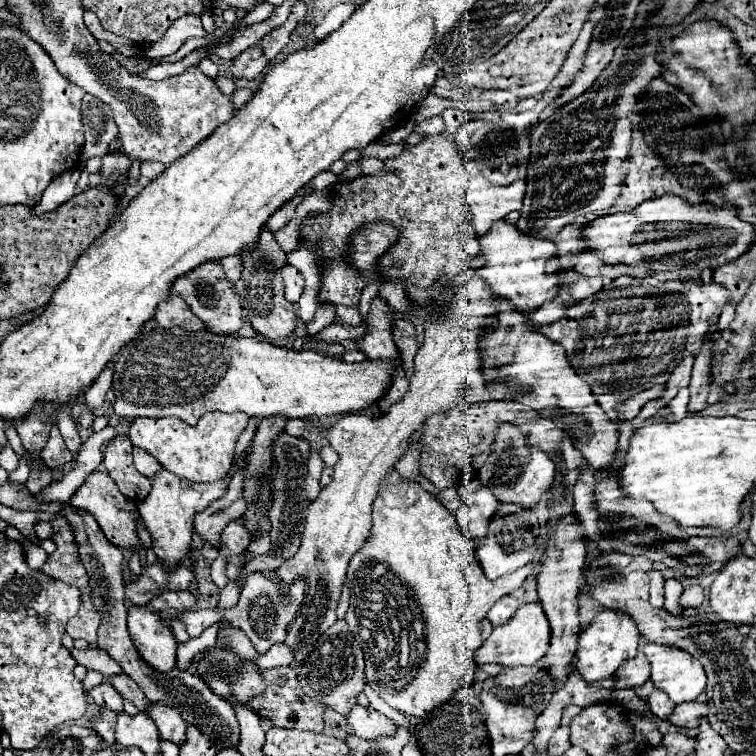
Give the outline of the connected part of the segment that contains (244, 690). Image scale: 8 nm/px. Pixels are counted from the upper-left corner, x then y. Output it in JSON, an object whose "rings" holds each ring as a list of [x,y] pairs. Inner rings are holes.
{"rings":[[[218,644],[214,648],[208,648],[206,652],[202,652],[192,662],[192,672],[196,676],[200,676],[214,694],[222,696],[228,702],[238,702],[244,706],[250,706],[250,702],[256,696],[262,696],[262,692],[266,690],[262,670],[254,664],[254,660],[242,660],[236,652],[232,652],[230,648],[222,648]]]}

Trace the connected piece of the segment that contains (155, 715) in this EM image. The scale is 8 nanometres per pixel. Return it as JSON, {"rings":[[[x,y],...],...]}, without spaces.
{"rings":[[[152,704],[148,714],[156,722],[160,738],[170,740],[178,746],[186,742],[186,722],[182,720],[182,716],[178,716],[178,712],[174,712],[172,708],[162,708],[162,704]]]}

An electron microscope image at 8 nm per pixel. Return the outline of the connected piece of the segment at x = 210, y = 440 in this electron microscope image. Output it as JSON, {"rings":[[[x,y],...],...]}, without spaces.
{"rings":[[[244,412],[204,414],[196,426],[188,426],[178,418],[138,418],[132,420],[128,436],[134,446],[152,454],[166,470],[174,472],[176,476],[190,482],[214,482],[224,478],[230,470],[236,440],[246,428],[248,420],[250,418]]]}

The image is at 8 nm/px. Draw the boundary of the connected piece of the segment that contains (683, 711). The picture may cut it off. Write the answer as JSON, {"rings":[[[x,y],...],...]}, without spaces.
{"rings":[[[686,702],[686,704],[678,704],[674,714],[670,716],[668,722],[676,724],[676,726],[686,726],[686,728],[696,728],[700,724],[700,720],[704,720],[710,714],[706,704],[700,702]]]}

